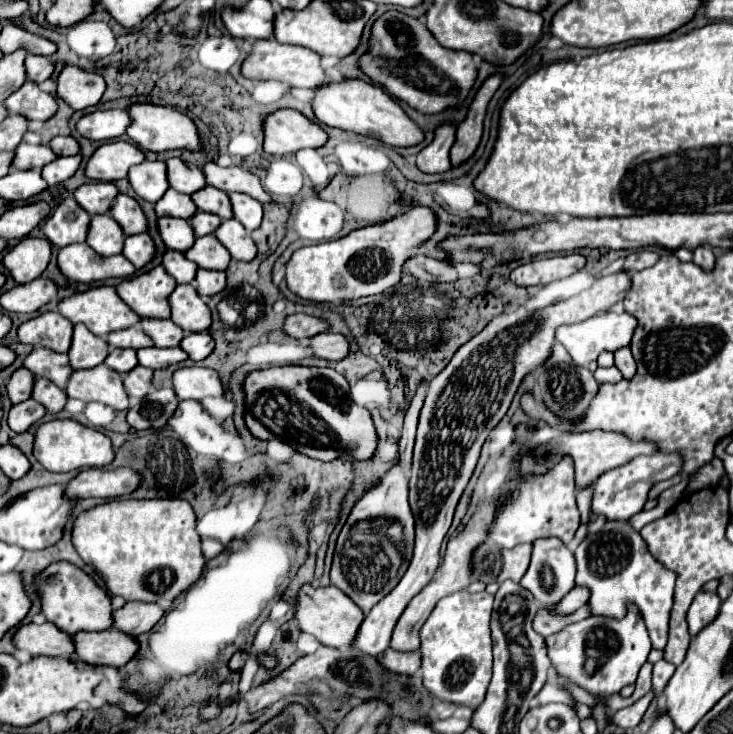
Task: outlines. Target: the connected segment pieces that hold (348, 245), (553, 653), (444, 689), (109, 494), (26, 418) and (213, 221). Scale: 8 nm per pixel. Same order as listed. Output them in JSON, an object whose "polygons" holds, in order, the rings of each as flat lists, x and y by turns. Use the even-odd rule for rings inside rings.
{"polygons":[[[414,206,392,220,358,228,340,240,300,248,292,254,286,266,288,288,300,298,334,306,346,300,382,294,402,280,406,260,414,256,412,250,430,240,436,228,436,214,426,206]],[[630,604,622,620,590,616,582,622,568,624,558,634,548,636,546,644,556,672,600,698,606,698,614,692,620,692,624,686,634,684,638,670,652,650,646,626,642,624,642,616,634,604]],[[460,590,436,604,434,612,420,630,422,680,432,696,454,704,464,704,472,710,482,704,492,678,492,602,494,596,488,592,470,594,468,590]],[[90,468,80,472,68,486,66,494,72,500,78,498,118,498,134,492,142,484,138,470,132,468]],[[26,400,26,402,20,402,16,406,12,406,10,414,8,414,8,426,14,430,14,432,26,432,34,422,38,422,42,416,46,414,46,408,36,402,36,400]],[[196,212,196,216,192,216,192,228,196,232,196,236,206,236,216,232,216,228,222,224,222,220,214,214,208,212]]]}

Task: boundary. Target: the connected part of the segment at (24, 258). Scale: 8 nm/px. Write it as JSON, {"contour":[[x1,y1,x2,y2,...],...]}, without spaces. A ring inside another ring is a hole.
{"contour":[[24,238,6,256,4,266,10,270,18,284,32,282,50,264,52,244,46,238]]}

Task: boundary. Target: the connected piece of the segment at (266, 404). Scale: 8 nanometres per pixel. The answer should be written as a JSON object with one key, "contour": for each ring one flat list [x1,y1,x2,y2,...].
{"contour":[[278,366,256,370,248,374,246,384,246,424,250,432,260,440,278,438,294,446,300,454,314,460,336,460,344,452,354,460,370,460,378,446,378,434,372,422,372,416,366,408,358,406,350,398,350,386,342,374,332,368,312,368,312,366]]}

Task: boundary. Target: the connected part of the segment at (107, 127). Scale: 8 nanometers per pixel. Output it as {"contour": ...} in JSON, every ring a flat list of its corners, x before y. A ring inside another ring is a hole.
{"contour":[[106,110,106,112,92,112,80,118,78,132,84,138,108,142,120,138,128,126,130,126,130,114,126,110]]}

